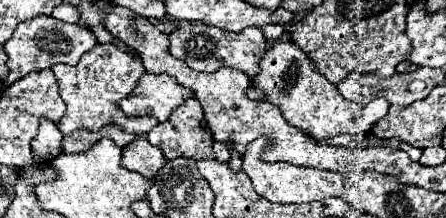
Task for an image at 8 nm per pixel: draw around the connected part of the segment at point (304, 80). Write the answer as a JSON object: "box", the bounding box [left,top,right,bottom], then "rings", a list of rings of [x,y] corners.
{"box":[252,41,390,139],"rings":[[[278,41],[272,49],[266,51],[260,61],[260,73],[252,79],[252,85],[264,93],[264,101],[270,101],[282,111],[282,117],[288,125],[296,127],[312,139],[330,139],[340,133],[366,135],[374,123],[388,113],[390,107],[384,97],[366,105],[344,99],[336,85],[324,79],[324,75],[312,67],[312,61],[306,59],[306,55],[290,41]]]}

